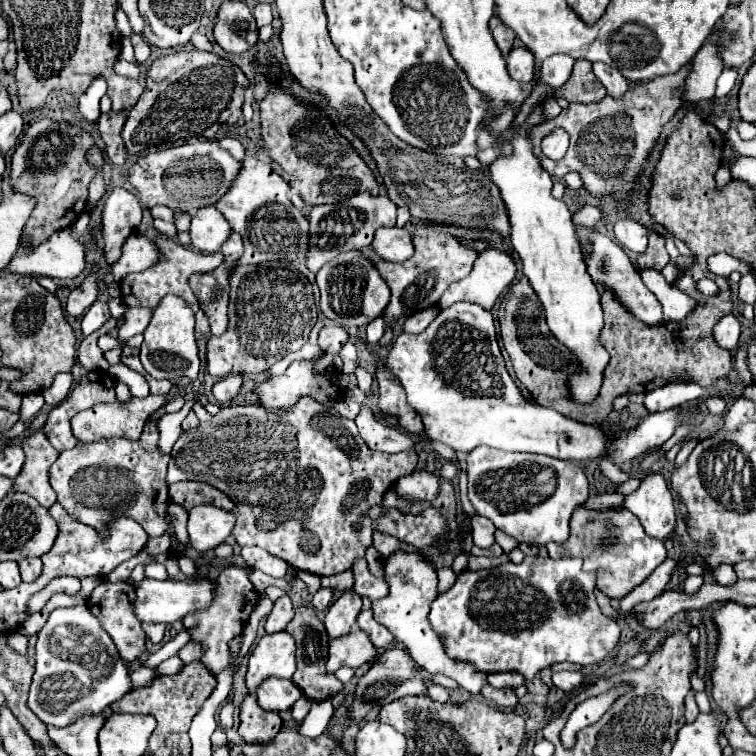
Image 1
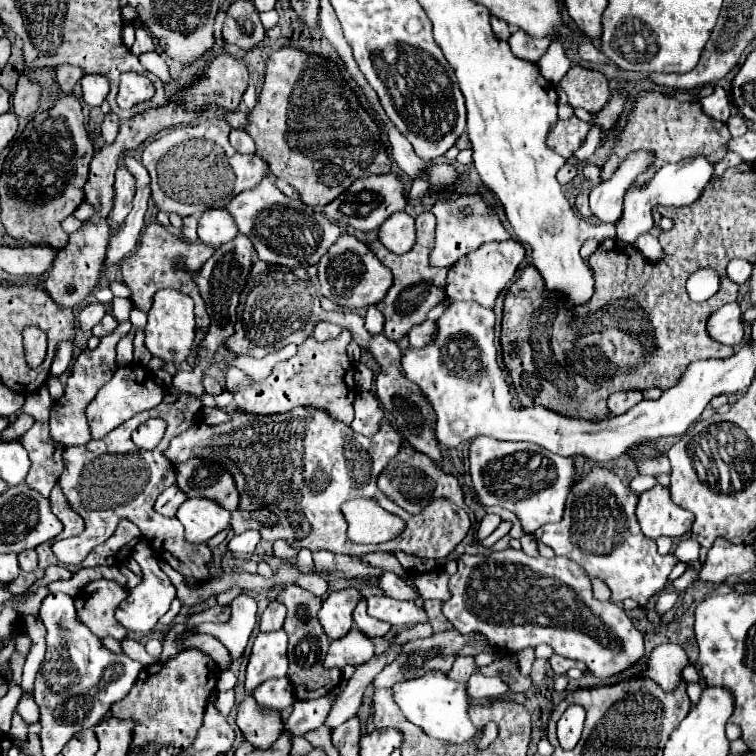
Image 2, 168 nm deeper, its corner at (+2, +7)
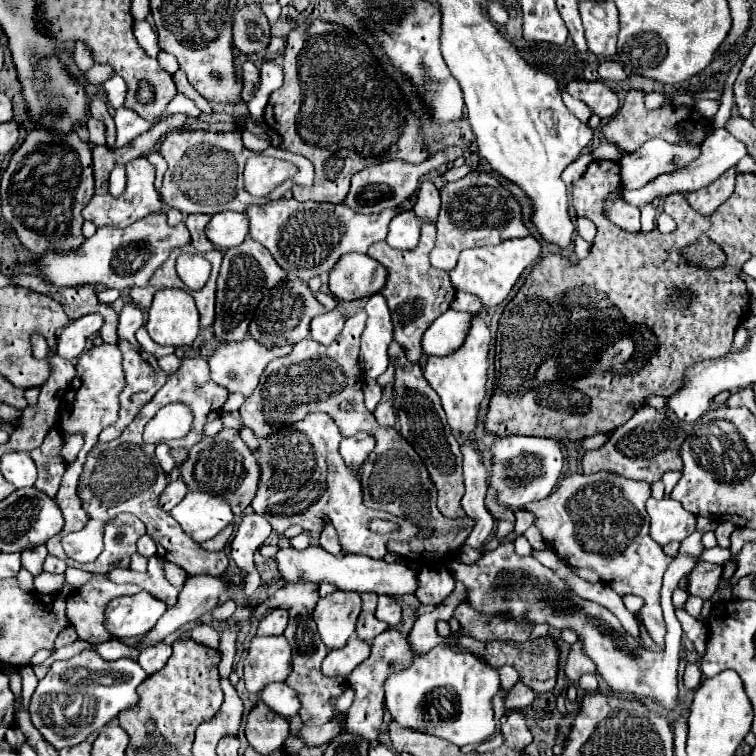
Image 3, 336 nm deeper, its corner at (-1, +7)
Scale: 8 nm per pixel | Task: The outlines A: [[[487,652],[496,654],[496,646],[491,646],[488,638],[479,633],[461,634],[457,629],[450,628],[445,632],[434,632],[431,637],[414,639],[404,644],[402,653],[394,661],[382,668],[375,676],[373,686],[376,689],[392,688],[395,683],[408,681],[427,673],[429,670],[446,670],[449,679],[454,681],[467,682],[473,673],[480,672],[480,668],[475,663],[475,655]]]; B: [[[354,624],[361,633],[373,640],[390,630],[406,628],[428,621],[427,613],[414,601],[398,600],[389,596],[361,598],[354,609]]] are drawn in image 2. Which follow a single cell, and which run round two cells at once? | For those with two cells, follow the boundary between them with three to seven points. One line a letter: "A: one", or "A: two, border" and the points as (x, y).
A: two, border (474, 657), (470, 654), (459, 654), (452, 662), (451, 667), (446, 671)
B: two, border (366, 599), (367, 612), (378, 620), (385, 620), (393, 628)

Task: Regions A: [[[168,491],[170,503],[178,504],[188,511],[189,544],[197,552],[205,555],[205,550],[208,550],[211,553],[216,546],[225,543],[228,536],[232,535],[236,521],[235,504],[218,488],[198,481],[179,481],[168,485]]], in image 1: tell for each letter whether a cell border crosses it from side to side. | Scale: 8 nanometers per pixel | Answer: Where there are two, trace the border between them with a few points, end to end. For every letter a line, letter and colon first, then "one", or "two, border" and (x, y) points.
A: two, border (187, 510), (195, 505), (212, 504), (233, 511)

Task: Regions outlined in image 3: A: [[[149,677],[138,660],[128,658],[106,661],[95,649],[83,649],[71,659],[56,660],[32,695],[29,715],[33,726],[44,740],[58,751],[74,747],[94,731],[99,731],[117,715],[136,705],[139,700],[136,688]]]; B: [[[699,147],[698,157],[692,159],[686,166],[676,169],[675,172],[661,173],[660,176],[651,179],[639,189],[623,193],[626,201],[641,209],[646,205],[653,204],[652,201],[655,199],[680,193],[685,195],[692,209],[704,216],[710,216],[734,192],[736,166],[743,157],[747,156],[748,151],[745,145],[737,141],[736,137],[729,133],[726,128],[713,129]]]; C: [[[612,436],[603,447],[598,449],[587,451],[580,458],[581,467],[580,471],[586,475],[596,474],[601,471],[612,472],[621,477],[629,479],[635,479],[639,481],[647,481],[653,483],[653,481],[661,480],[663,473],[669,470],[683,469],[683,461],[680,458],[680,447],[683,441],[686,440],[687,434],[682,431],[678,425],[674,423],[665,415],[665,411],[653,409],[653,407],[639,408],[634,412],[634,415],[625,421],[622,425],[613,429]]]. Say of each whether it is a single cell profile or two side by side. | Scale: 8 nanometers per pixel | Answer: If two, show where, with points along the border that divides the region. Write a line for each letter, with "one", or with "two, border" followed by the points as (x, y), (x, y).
A: one
B: two, border (735, 167), (731, 166), (706, 186), (684, 194)
C: one

